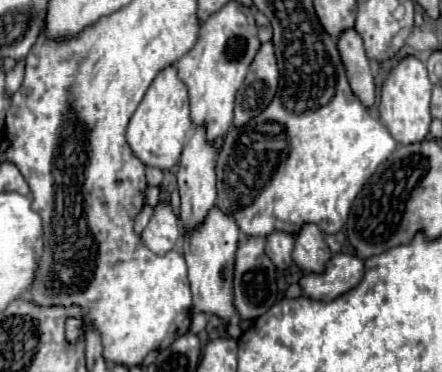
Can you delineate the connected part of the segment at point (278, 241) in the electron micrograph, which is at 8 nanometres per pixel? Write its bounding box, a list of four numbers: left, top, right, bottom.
[265,231,295,269]

